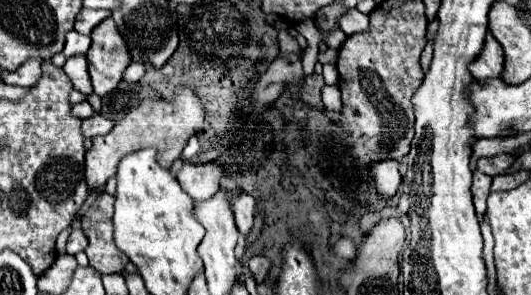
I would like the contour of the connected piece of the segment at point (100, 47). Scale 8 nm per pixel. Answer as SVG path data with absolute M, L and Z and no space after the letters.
M111 17L91 31L91 49L87 51L87 59L93 91L97 95L111 93L131 63L127 43L119 37L119 29L115 29L115 21L111 21Z

